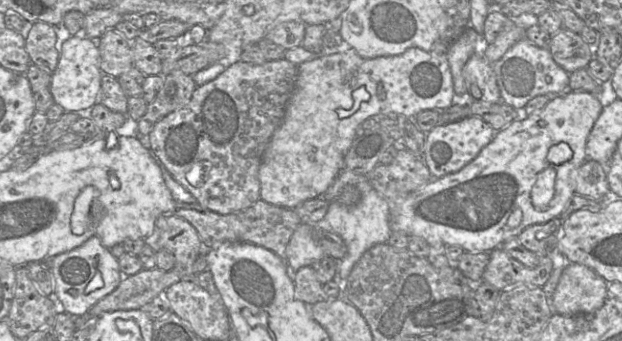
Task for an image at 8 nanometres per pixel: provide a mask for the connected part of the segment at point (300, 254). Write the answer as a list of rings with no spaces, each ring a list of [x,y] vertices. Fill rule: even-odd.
[[[301,224],[293,233],[287,248],[286,260],[292,274],[305,266],[312,266],[317,270],[318,263],[326,257],[314,238],[315,224]]]

